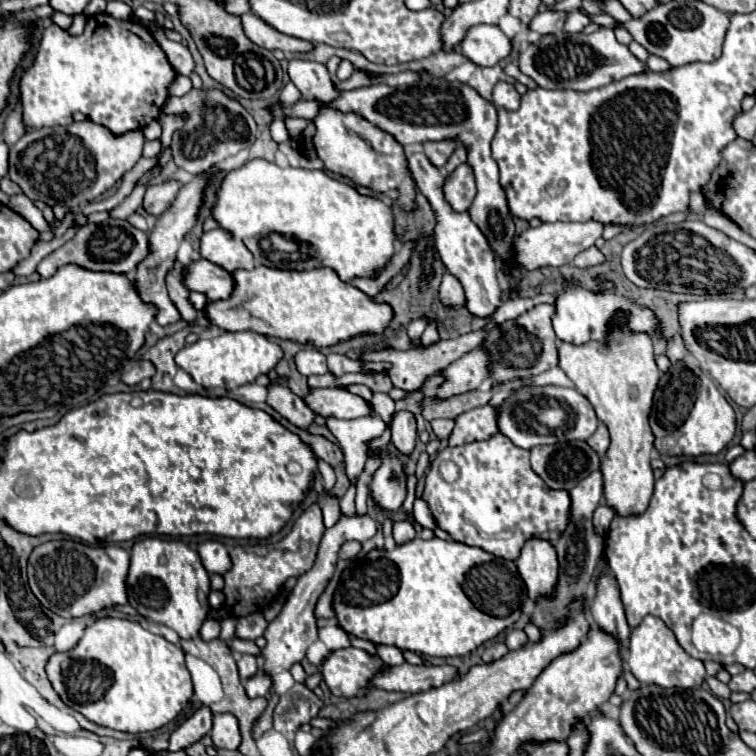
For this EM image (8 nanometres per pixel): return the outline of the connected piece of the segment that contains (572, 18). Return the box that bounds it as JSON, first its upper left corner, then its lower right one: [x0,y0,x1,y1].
[564,12,590,32]

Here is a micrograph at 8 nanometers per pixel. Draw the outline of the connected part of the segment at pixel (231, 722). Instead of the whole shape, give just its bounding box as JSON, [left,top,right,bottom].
[210,714,240,750]

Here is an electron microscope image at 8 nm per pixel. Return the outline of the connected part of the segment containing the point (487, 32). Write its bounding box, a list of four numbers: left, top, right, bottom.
[458,24,512,66]

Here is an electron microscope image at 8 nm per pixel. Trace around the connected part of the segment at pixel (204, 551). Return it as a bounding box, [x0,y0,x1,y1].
[198,540,232,574]

